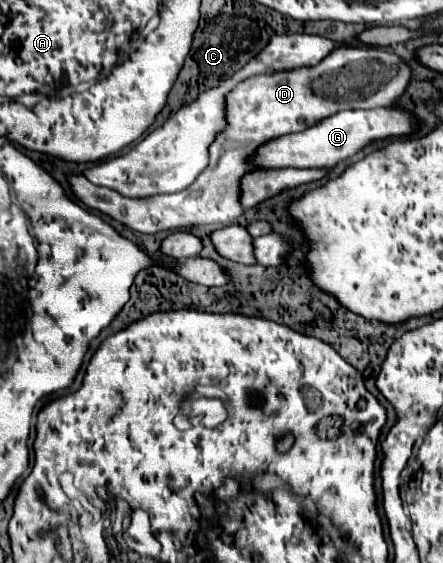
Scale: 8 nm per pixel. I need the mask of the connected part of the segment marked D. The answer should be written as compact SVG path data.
M338 47L338 49L334 49L334 53L326 55L326 59L322 59L318 65L296 67L290 71L278 71L274 75L256 75L256 77L250 77L248 81L238 83L236 89L232 89L226 95L226 129L222 133L218 133L218 137L210 145L210 163L188 189L174 193L174 195L152 195L152 197L144 197L144 199L130 199L130 197L124 197L124 195L110 191L106 187L96 187L90 181L86 181L86 177L82 177L82 175L70 175L68 183L74 191L74 195L86 207L96 209L104 215L110 215L112 219L120 221L122 225L126 225L134 231L146 233L146 235L154 235L158 231L192 227L192 225L208 225L208 223L230 225L234 219L238 219L238 215L244 213L244 209L240 207L240 201L238 201L240 177L252 171L248 159L254 153L254 149L258 149L258 145L266 143L268 139L280 137L280 135L304 131L304 129L312 127L314 123L318 123L320 119L330 117L330 115L344 111L344 109L388 107L404 93L408 81L410 81L410 67L394 53L386 53L386 51L376 49L376 47Z

